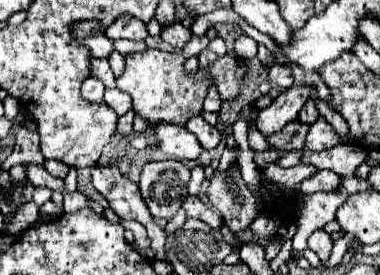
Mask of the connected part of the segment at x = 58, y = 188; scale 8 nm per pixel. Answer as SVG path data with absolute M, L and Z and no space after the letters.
M27 164L27 180L29 180L35 188L45 186L45 188L49 188L51 192L63 192L63 194L65 194L65 184L63 184L63 180L51 176L43 166Z

